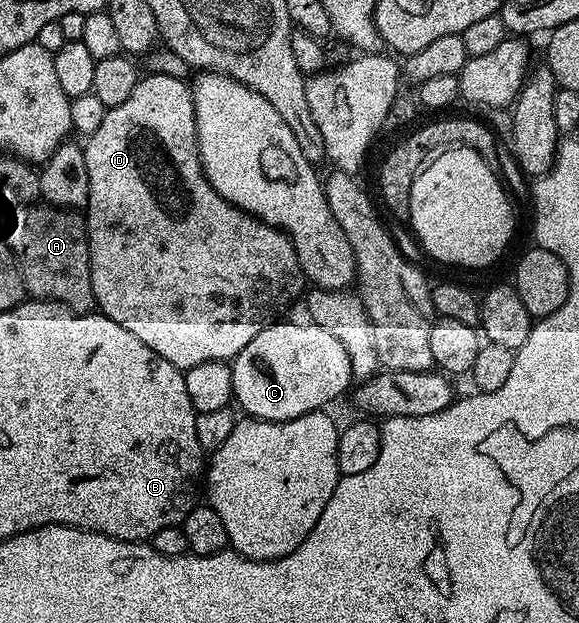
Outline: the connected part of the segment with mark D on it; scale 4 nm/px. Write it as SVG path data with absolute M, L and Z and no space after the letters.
M147 75L140 78L137 89L122 105L108 107L105 121L97 133L86 136L85 165L89 169L89 201L85 208L87 224L87 244L91 254L91 280L95 294L95 307L102 314L109 316L121 329L129 329L133 337L145 341L153 353L157 353L165 361L169 361L180 371L185 372L193 365L201 365L205 361L234 361L237 353L261 333L261 329L272 322L295 298L305 291L303 266L297 261L297 253L291 244L291 238L278 227L270 227L260 223L254 215L242 211L221 198L203 176L203 162L199 159L197 145L197 129L195 128L195 106L190 86L182 83L175 75Z

